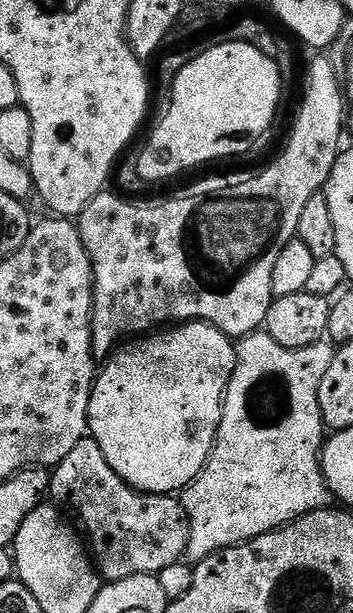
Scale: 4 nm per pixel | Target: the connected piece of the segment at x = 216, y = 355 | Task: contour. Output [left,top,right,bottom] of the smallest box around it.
[88,322,237,495]

